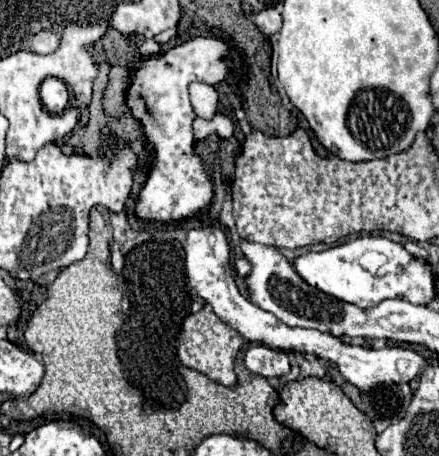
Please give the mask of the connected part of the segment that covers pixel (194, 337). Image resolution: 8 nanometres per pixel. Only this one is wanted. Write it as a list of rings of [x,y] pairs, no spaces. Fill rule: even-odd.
[[[205,304],[197,314],[189,314],[185,318],[181,334],[179,334],[177,356],[187,368],[193,368],[193,370],[209,376],[213,382],[231,388],[237,384],[237,376],[233,372],[233,360],[243,342],[245,340],[233,328],[229,328],[225,322],[221,322],[215,316],[215,312],[209,308],[209,304]]]

